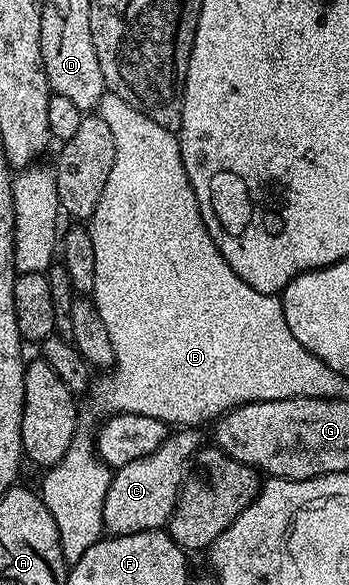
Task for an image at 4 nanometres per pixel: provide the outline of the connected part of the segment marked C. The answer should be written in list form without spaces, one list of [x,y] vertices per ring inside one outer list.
[[[198,428],[178,430],[174,430],[151,454],[135,459],[113,473],[103,505],[104,530],[108,534],[138,534],[139,531],[161,529],[168,524],[185,478],[183,461],[194,458],[203,445]]]

